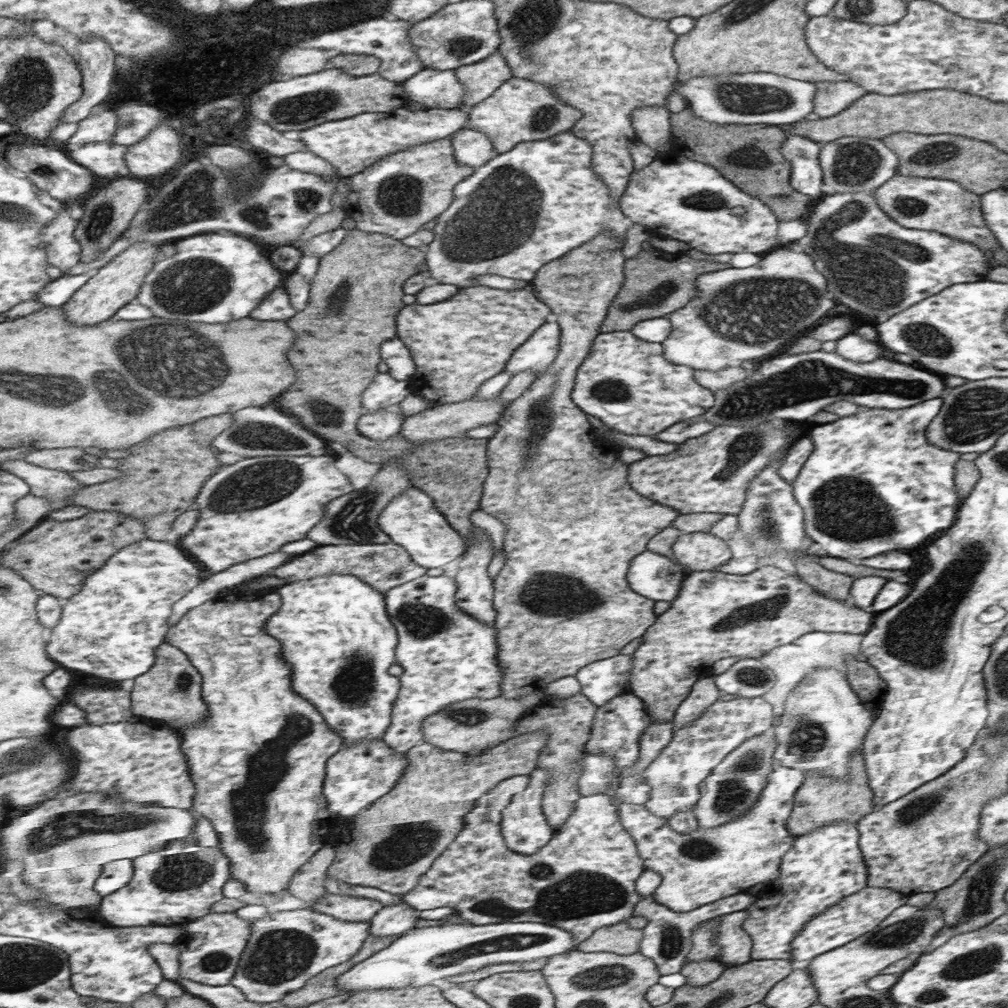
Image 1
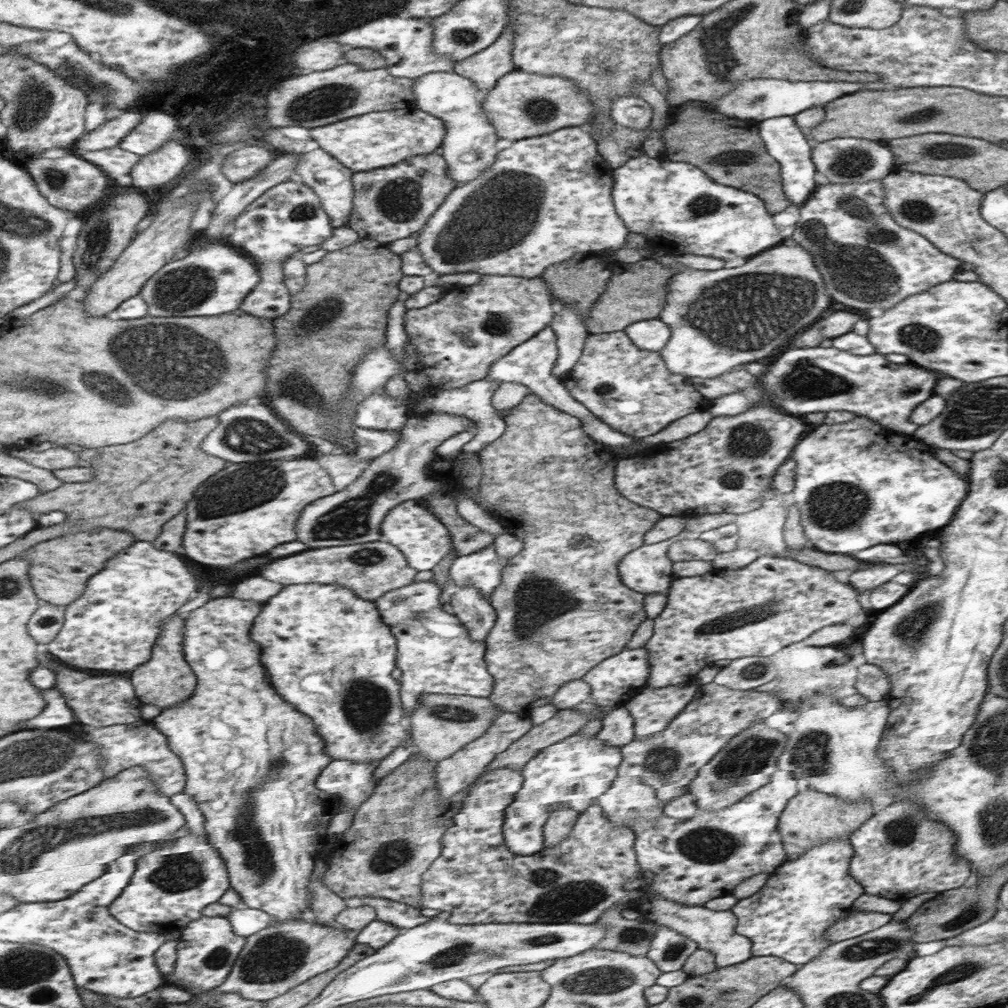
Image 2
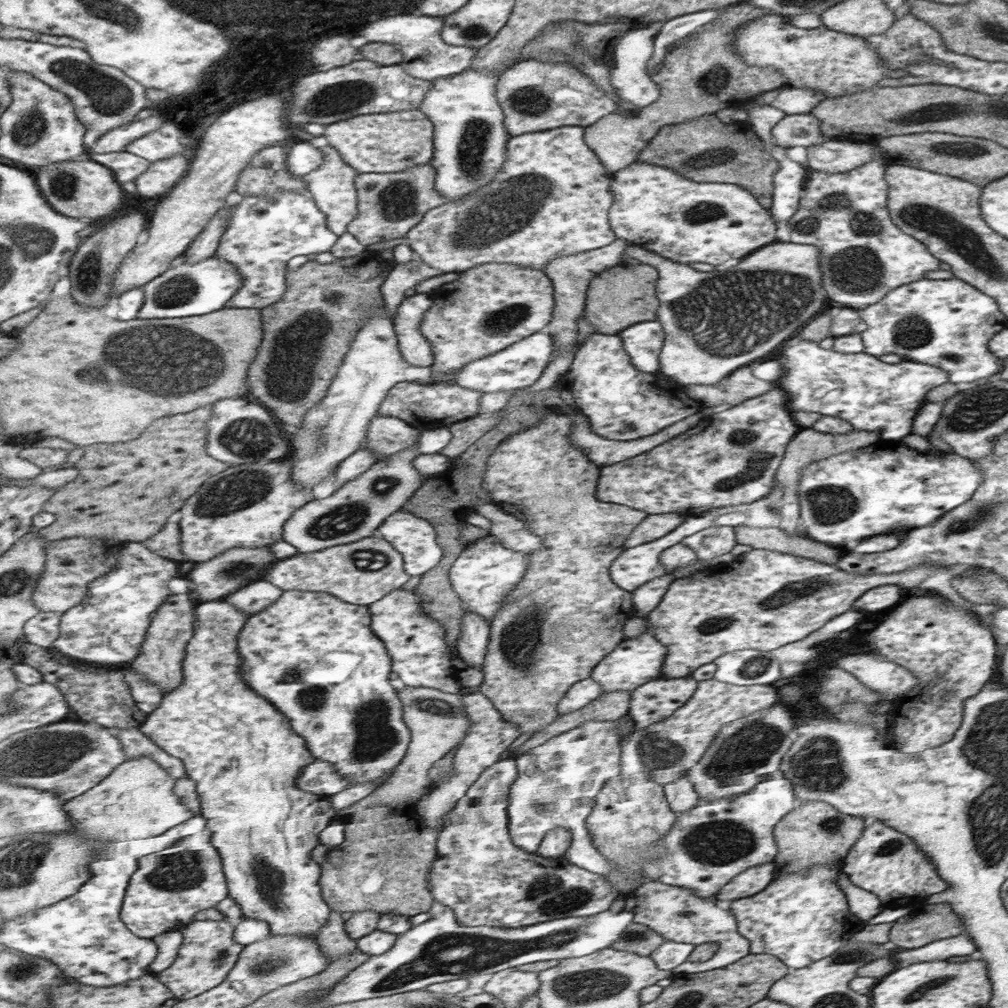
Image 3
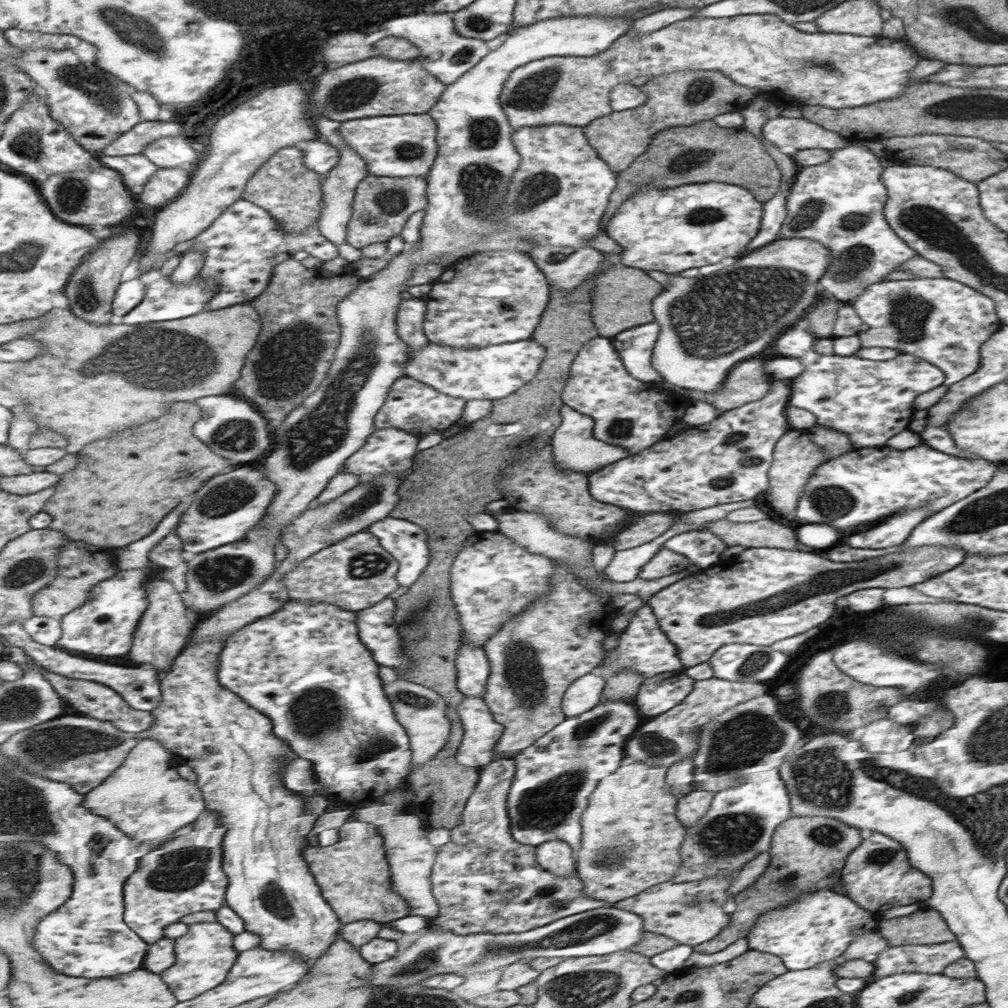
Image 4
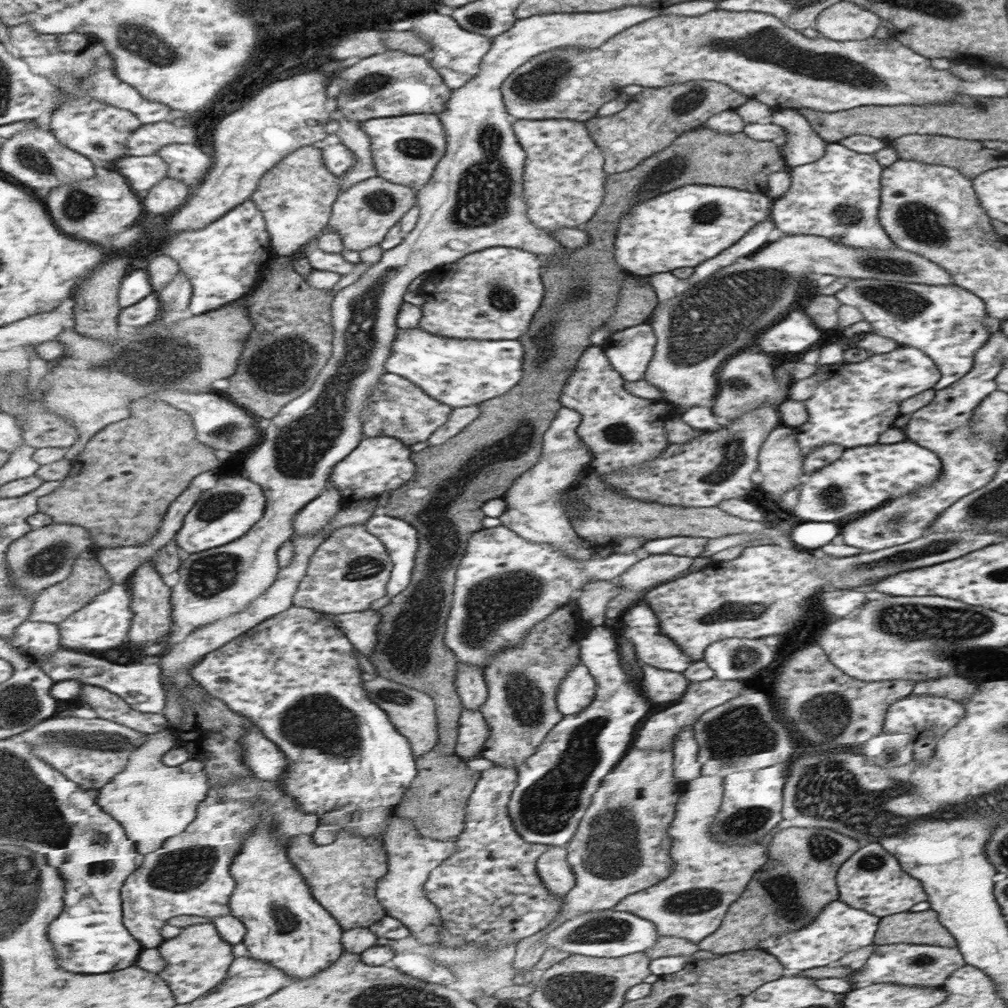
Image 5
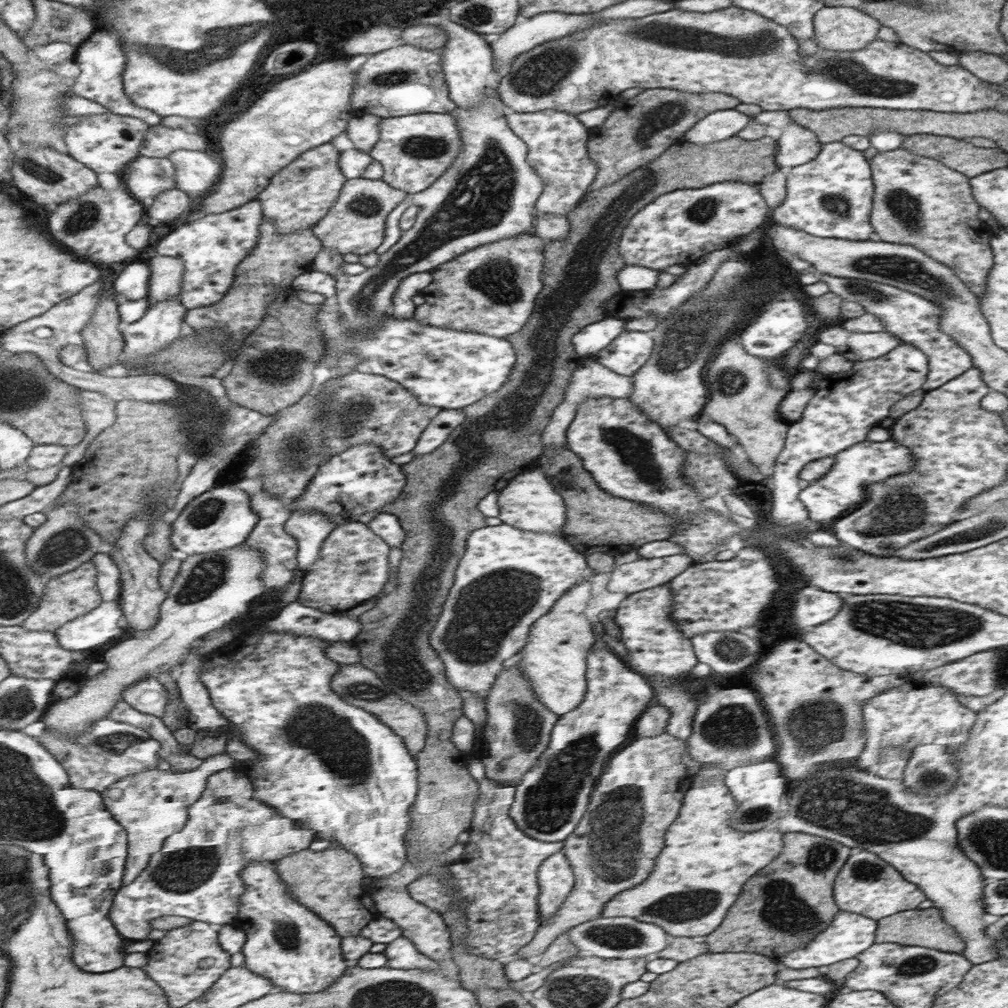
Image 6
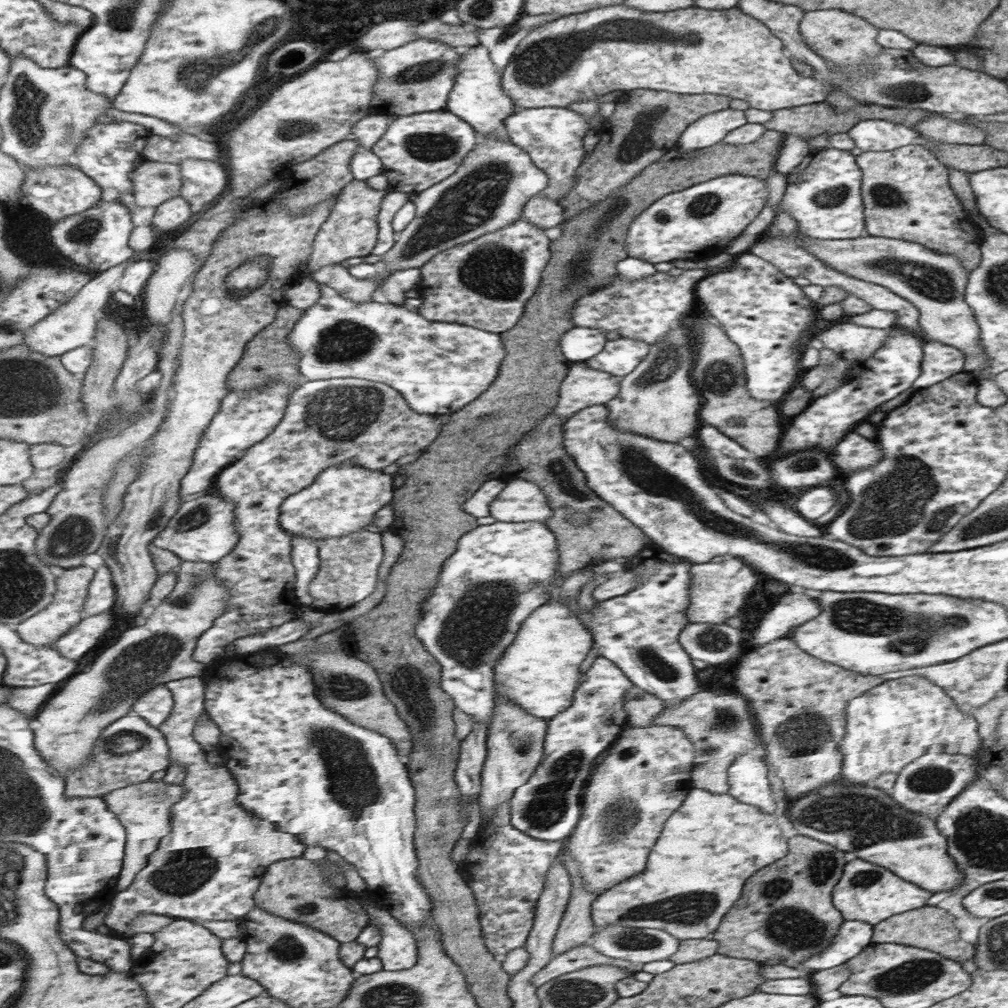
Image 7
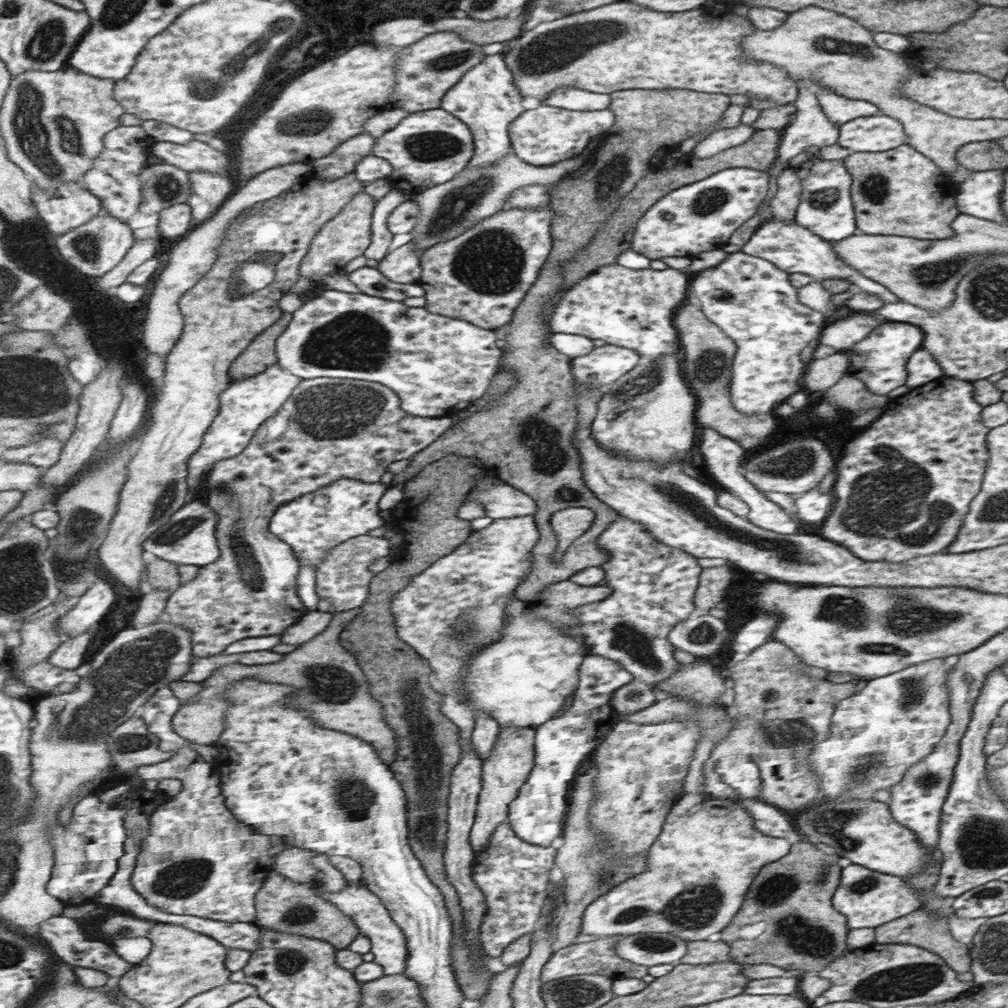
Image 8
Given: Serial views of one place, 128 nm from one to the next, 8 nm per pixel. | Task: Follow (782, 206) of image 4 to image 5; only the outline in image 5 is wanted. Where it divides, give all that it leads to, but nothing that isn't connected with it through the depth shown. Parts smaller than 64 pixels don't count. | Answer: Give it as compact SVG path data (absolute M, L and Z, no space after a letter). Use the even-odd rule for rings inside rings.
M771 218L753 226L737 244L730 246L729 249L724 251L726 254L720 253L718 256L694 267L694 273L688 277L686 284L688 284L689 287L694 286L694 284L698 284L700 280L712 277L714 272L718 272L718 270L734 264L738 258L749 257L754 253L754 250L758 250L760 246L764 246L764 244L768 242L768 236L770 236L770 232L772 232L775 227Z

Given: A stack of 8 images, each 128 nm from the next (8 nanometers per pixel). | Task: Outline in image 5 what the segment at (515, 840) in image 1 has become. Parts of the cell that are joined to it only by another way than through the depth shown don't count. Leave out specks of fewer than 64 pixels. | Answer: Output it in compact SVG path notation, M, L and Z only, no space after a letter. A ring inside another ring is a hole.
M611 624L589 627L586 630L581 641L580 662L588 666L590 674L597 679L597 696L594 697L593 704L583 708L580 713L563 716L538 746L537 752L517 768L517 784L507 804L507 813L512 819L512 826L520 832L526 842L562 847L573 840L577 834L578 822L589 807L590 798L604 782L604 778L616 768L618 760L621 762L624 752L628 750L628 744L632 742L636 724L650 710L650 702L646 700L644 691L639 684L634 684L628 672L622 670L620 666L621 658L618 658L618 650L614 642L616 637L619 636L614 636Z

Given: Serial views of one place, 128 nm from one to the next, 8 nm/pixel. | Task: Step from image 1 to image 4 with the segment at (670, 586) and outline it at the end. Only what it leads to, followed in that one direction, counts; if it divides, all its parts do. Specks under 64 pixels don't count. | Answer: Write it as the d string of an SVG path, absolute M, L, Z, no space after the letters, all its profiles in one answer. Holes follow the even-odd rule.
M742 500L742 502L716 504L716 506L710 508L684 513L684 516L682 516L682 519L685 520L684 522L672 526L669 530L660 534L658 538L646 542L646 544L641 544L636 548L616 551L610 563L604 568L602 574L606 578L616 582L630 582L638 578L640 569L642 569L650 559L654 558L655 553L659 549L664 548L664 543L666 543L670 537L683 534L684 532L698 530L699 526L703 526L703 524L713 522L714 520L725 519L729 512L749 508L751 505L754 505L753 501Z

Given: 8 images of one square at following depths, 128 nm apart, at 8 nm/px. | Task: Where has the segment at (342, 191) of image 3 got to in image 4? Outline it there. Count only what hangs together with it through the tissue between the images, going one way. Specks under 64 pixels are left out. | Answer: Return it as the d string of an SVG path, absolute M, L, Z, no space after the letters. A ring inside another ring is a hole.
M336 131L332 138L327 140L328 143L338 147L342 151L342 158L338 162L338 166L330 172L327 176L324 176L324 205L325 212L319 221L322 234L326 238L330 238L334 244L339 247L346 243L347 224L350 222L352 217L352 203L354 203L354 195L356 195L356 189L358 183L364 180L369 175L368 167L366 167L366 161L346 143L346 137Z

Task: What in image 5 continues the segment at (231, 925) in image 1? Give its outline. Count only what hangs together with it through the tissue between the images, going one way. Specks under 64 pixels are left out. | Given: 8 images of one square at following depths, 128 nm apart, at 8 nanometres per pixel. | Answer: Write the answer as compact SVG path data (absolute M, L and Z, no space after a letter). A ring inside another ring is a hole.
M214 922L196 924L182 930L178 937L165 940L160 950L168 960L168 967L160 975L173 988L179 1004L198 1001L218 988L229 976L230 969L237 960L235 947L222 939Z

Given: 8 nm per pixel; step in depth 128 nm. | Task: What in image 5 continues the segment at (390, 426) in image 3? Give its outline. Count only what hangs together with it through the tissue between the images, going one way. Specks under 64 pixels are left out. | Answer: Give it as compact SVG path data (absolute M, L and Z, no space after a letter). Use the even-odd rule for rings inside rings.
M390 436L365 438L357 449L334 469L330 487L340 488L340 492L344 494L342 506L350 506L352 502L366 501L368 498L379 497L384 492L404 487L415 479L417 472L418 467L413 462L410 447L405 446L401 439Z

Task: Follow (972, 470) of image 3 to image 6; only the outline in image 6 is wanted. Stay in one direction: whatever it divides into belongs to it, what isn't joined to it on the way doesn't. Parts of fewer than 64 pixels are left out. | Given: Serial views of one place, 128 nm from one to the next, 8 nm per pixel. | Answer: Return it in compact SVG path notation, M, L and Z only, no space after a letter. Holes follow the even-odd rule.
M892 439L884 442L862 441L858 446L850 446L845 452L836 454L833 458L836 465L826 476L812 484L804 484L801 490L800 499L808 511L808 517L816 522L840 518L846 512L856 510L866 502L867 492L864 490L869 490L866 484L870 486L870 482L880 482L886 476L908 473L910 469L914 469L913 462L916 462L916 456L909 448Z

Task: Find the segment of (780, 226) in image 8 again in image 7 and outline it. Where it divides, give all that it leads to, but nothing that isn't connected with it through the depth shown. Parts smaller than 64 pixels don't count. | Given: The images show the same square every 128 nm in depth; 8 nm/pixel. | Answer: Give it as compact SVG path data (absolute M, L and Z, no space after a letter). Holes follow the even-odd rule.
M802 231L794 235L786 235L778 233L777 235L768 234L765 232L750 248L748 252L752 254L762 254L762 258L768 262L774 262L774 266L778 270L782 270L785 275L804 276L806 280L810 280L810 284L818 284L818 286L838 286L844 289L847 294L856 295L856 297L866 301L872 305L876 310L887 310L897 314L896 326L904 327L908 331L918 333L922 337L924 362L920 363L921 373L912 384L914 391L925 389L926 387L938 385L947 378L953 377L955 374L962 373L965 370L965 355L958 350L957 347L948 346L946 343L938 342L937 339L929 338L919 321L921 318L921 311L908 299L902 298L901 295L894 294L889 287L880 286L878 283L866 282L865 279L857 279L849 274L840 272L828 265L821 258L818 258L806 246L802 246L802 242L809 240Z

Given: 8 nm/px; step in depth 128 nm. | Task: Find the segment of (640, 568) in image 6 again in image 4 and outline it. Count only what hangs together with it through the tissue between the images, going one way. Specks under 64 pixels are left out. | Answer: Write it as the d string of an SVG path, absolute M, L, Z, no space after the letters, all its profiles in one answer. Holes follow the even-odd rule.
M668 548L659 549L654 558L650 559L646 565L640 569L638 578L642 580L654 580L664 576L670 576L675 572L680 572L691 565L690 560L678 552L672 552Z

